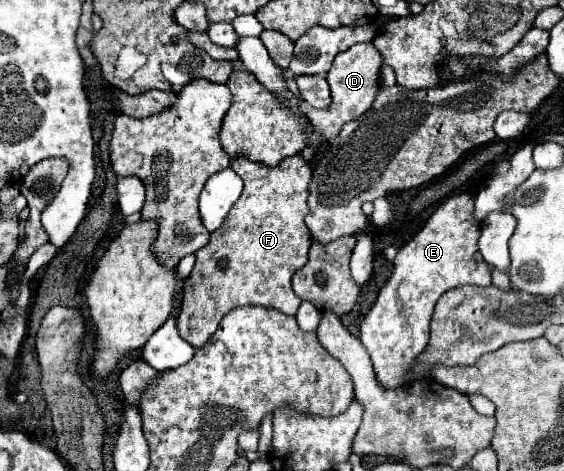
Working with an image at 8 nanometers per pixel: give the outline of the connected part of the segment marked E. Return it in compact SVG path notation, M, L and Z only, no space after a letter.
M461 192L447 198L435 210L425 228L395 256L391 278L379 290L377 302L361 322L359 340L371 356L377 382L383 388L393 390L403 386L407 376L415 370L417 356L429 344L429 322L441 294L463 284L491 284L489 266L473 260L481 234L481 224L473 220L473 202L473 192Z

